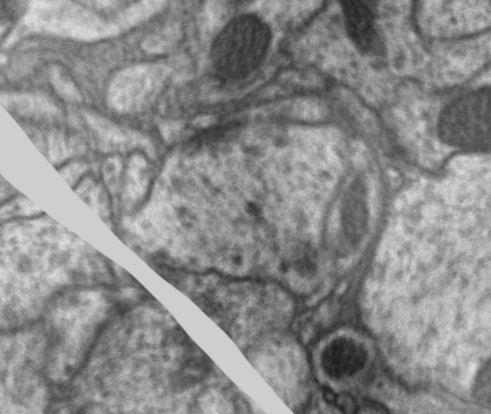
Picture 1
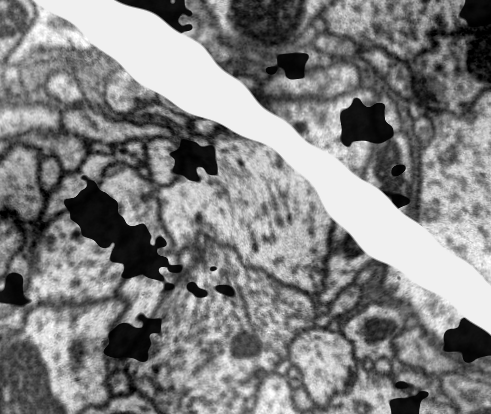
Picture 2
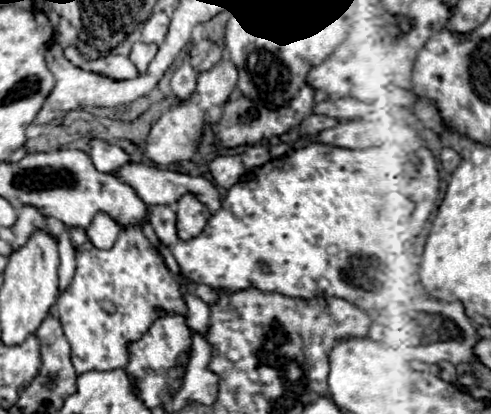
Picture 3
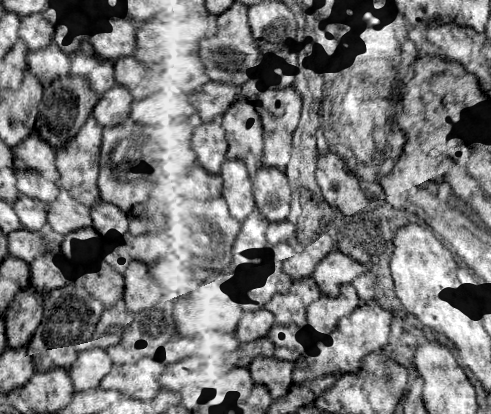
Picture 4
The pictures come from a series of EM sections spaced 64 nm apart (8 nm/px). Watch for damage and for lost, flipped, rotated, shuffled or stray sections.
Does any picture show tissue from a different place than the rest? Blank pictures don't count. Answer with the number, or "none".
4

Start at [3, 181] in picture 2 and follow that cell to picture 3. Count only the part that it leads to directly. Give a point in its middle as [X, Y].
[32, 219]

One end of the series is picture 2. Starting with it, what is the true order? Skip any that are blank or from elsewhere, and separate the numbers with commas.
2, 1, 3

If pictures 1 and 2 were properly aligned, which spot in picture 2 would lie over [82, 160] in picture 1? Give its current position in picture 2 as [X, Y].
[99, 155]

